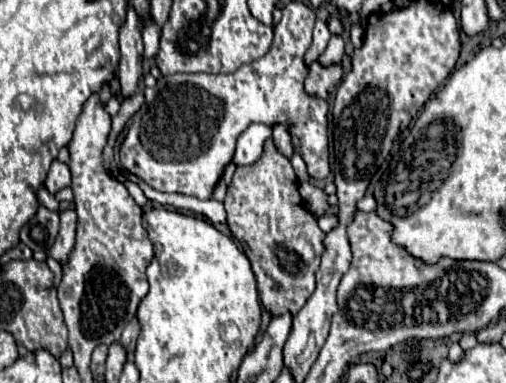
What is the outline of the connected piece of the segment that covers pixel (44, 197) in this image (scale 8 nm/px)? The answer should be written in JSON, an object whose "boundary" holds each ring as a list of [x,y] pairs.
{"boundary":[[[40,187],[40,189],[36,191],[36,199],[38,199],[38,203],[44,205],[46,209],[50,209],[50,211],[58,211],[58,201],[46,191],[46,187]]]}

